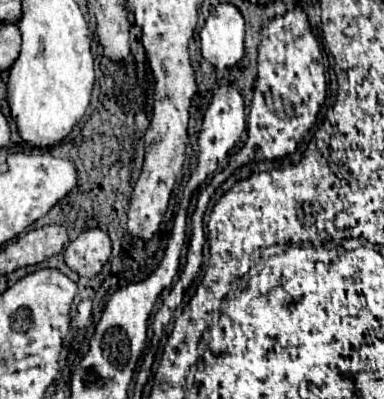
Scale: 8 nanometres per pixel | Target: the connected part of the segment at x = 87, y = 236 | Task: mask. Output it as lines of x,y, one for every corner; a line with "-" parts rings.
88,228
66,246
64,258
70,270
94,278
110,258
110,238
100,228

